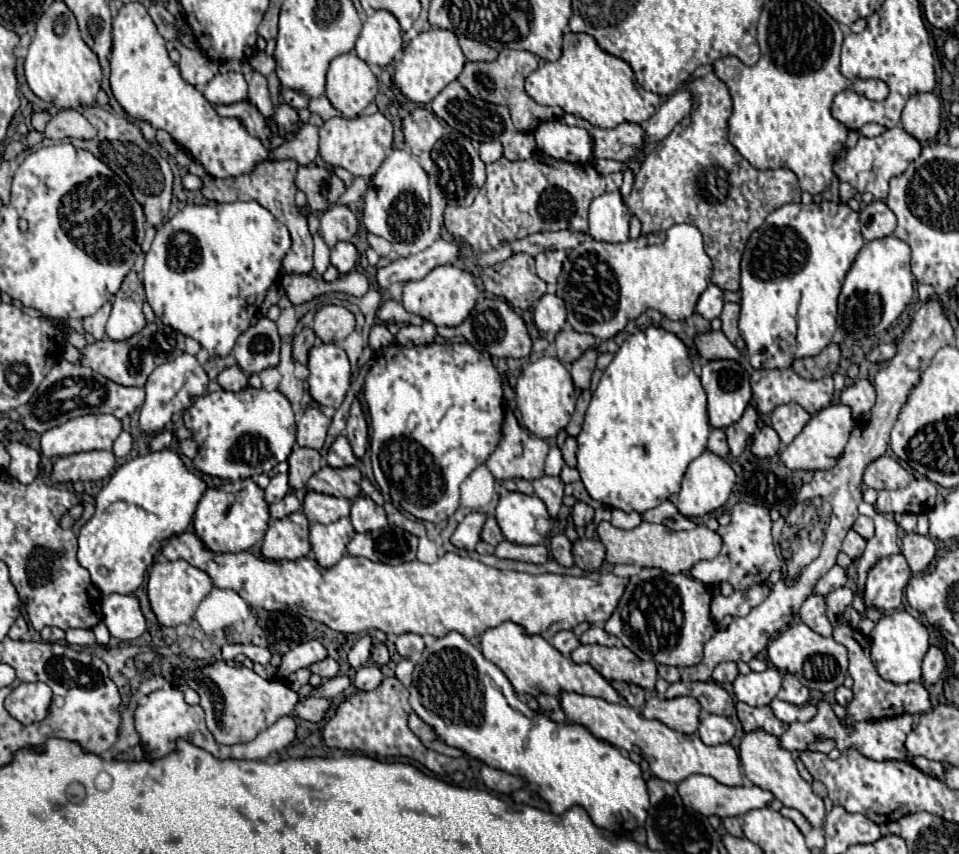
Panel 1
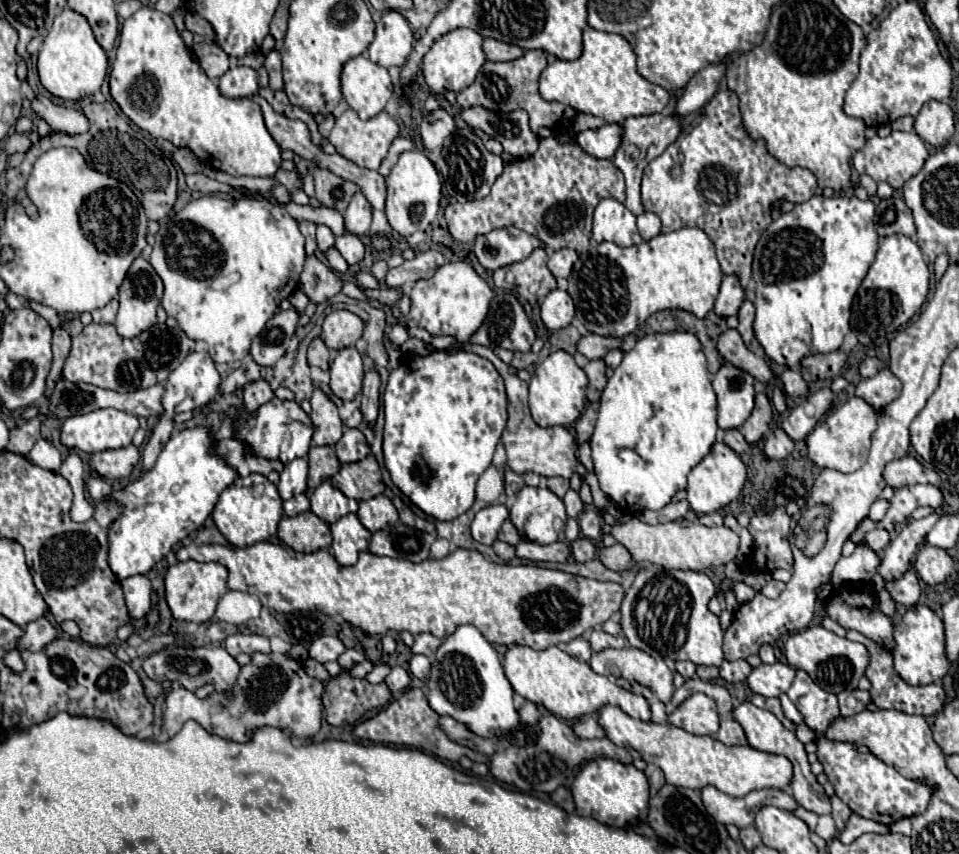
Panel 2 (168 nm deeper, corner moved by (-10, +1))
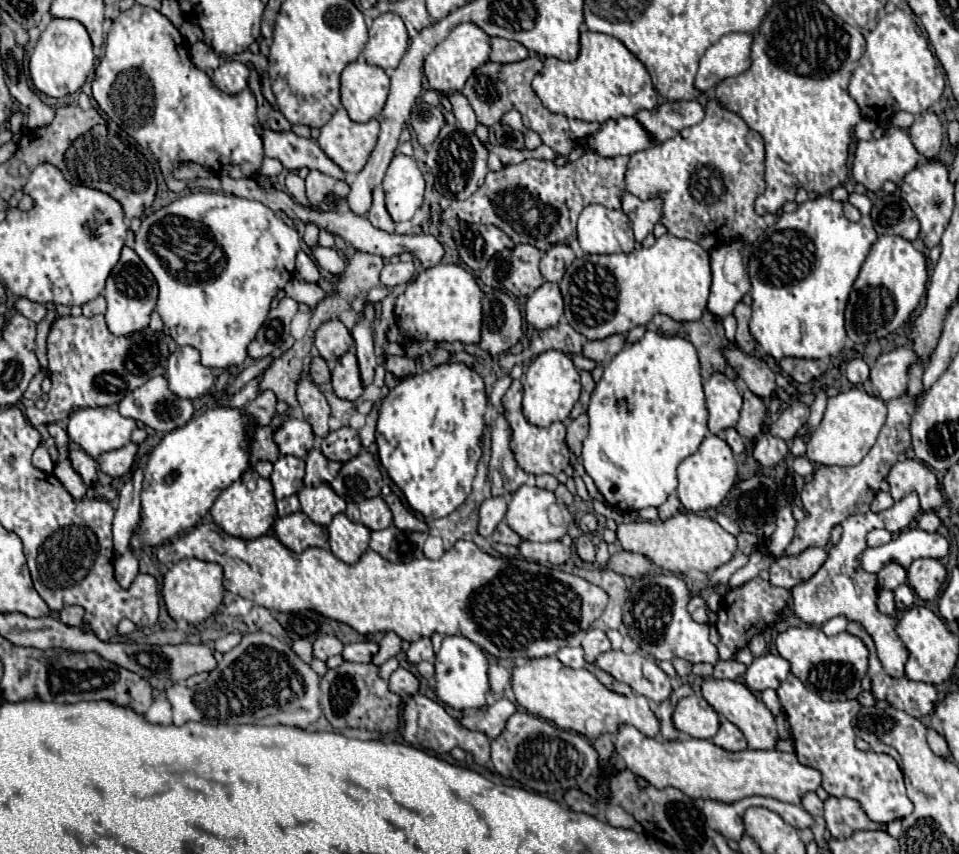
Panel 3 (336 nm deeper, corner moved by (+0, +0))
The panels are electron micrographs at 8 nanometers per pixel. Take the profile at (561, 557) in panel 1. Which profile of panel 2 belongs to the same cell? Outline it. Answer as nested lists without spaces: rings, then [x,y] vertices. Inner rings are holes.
[[[579,537],[577,541],[571,543],[571,551],[573,551],[573,557],[577,561],[591,561],[591,559],[595,559],[597,547],[595,547],[595,543],[591,539]]]

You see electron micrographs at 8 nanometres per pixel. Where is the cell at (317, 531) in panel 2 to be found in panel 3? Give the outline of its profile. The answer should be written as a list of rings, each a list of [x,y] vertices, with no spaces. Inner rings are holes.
[[[293,512],[285,518],[277,518],[273,524],[275,536],[293,552],[303,552],[311,546],[319,548],[329,548],[327,544],[327,530],[323,526],[317,526],[303,514],[303,512]]]

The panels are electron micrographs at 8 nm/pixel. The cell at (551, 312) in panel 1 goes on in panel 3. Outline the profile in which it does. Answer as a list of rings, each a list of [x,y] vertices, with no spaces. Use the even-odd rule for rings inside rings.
[[[545,282],[529,296],[525,306],[525,318],[533,328],[537,330],[553,328],[557,326],[561,316],[563,316],[563,298],[557,284]]]

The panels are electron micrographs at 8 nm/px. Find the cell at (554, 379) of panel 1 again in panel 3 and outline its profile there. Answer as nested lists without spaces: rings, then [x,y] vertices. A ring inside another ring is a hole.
[[[547,350],[539,354],[525,372],[523,386],[523,414],[535,426],[549,426],[553,422],[563,422],[569,418],[575,402],[579,400],[579,372],[575,370],[571,358],[559,350]]]

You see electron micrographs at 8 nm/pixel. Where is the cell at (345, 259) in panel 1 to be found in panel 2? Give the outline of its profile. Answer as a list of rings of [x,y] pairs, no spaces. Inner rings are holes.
[[[347,233],[347,235],[341,235],[335,239],[335,247],[339,249],[339,253],[345,257],[345,261],[349,265],[355,265],[363,259],[363,253],[365,253],[365,247],[361,243],[361,239],[353,233]]]

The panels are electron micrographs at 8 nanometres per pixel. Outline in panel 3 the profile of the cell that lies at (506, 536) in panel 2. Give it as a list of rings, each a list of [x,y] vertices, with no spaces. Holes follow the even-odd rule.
[[[505,520],[495,528],[491,540],[493,540],[493,542],[501,542],[501,544],[511,544],[511,546],[519,546],[519,544],[521,544],[521,538],[507,526]]]

